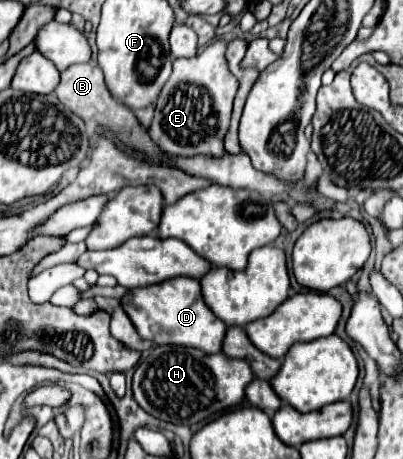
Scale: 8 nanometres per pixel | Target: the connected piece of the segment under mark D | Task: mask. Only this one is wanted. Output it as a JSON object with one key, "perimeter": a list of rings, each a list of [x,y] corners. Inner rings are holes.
{"perimeter":[[[178,277],[168,279],[166,283],[158,283],[154,287],[132,289],[122,299],[122,309],[132,319],[138,335],[142,339],[154,341],[156,345],[168,343],[168,345],[196,347],[206,351],[208,355],[222,351],[222,339],[226,337],[226,323],[222,323],[216,315],[212,315],[210,307],[206,307],[198,279]]]}

